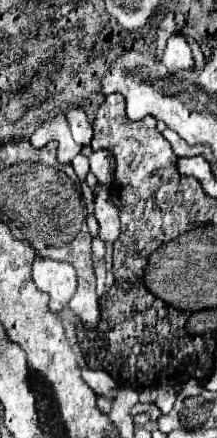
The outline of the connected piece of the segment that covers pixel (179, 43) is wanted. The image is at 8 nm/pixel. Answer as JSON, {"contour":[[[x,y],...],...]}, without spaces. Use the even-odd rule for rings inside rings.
{"contour":[[[172,36],[166,44],[162,64],[170,70],[170,74],[194,70],[194,54],[190,44],[182,36]]]}

